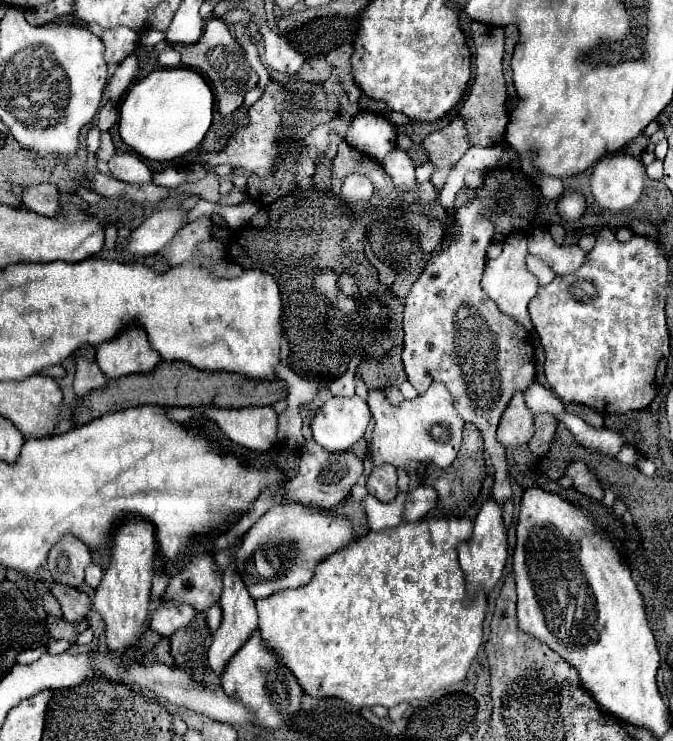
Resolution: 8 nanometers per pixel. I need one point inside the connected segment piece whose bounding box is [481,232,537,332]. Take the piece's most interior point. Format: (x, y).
(508, 285)

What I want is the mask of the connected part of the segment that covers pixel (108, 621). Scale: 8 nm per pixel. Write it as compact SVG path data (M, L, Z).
M131 518L121 526L117 526L113 534L111 562L93 598L93 606L105 622L105 642L111 654L135 646L137 640L147 632L145 622L149 616L149 590L153 578L155 548L157 548L155 526L147 520Z

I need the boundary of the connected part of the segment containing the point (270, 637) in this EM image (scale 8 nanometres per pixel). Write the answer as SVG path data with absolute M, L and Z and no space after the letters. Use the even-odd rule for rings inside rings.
M431 518L431 520L419 520L419 522L403 522L395 528L385 528L379 532L369 532L363 536L363 540L355 540L355 544L349 544L347 548L341 548L339 552L333 552L327 556L327 560L319 562L315 568L315 576L307 586L301 588L285 588L283 592L277 592L267 598L257 600L257 612L259 612L259 634L263 638L263 644L275 652L281 662L293 672L293 676L299 680L301 688L313 696L313 698L339 698L353 706L385 706L393 708L399 702L411 702L411 700L427 700L433 692L461 682L469 670L471 660L475 658L481 636L483 636L483 620L487 612L487 600L485 596L477 596L475 602L465 606L465 578L457 560L457 544L467 540L473 532L473 522L469 518Z

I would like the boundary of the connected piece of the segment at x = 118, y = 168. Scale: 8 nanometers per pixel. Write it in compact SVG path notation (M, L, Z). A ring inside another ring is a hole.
M119 152L109 160L109 170L115 180L127 184L149 184L151 170L143 164L143 160L135 154Z

